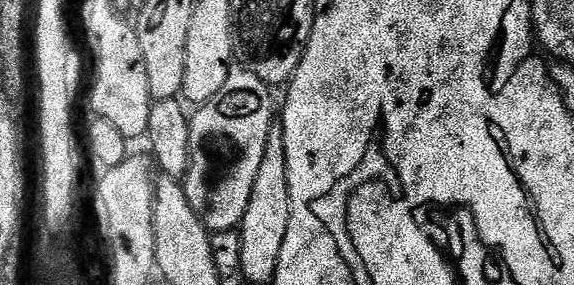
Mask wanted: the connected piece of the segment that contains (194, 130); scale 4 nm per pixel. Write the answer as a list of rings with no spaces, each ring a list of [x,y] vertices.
[[[245,69],[231,70],[228,81],[220,88],[220,93],[212,101],[201,104],[198,112],[190,115],[190,164],[186,170],[184,186],[188,205],[200,217],[206,230],[232,231],[241,224],[248,209],[248,197],[252,197],[252,184],[256,181],[256,172],[260,169],[260,160],[268,145],[270,130],[276,125],[276,103],[270,100],[271,88]]]

